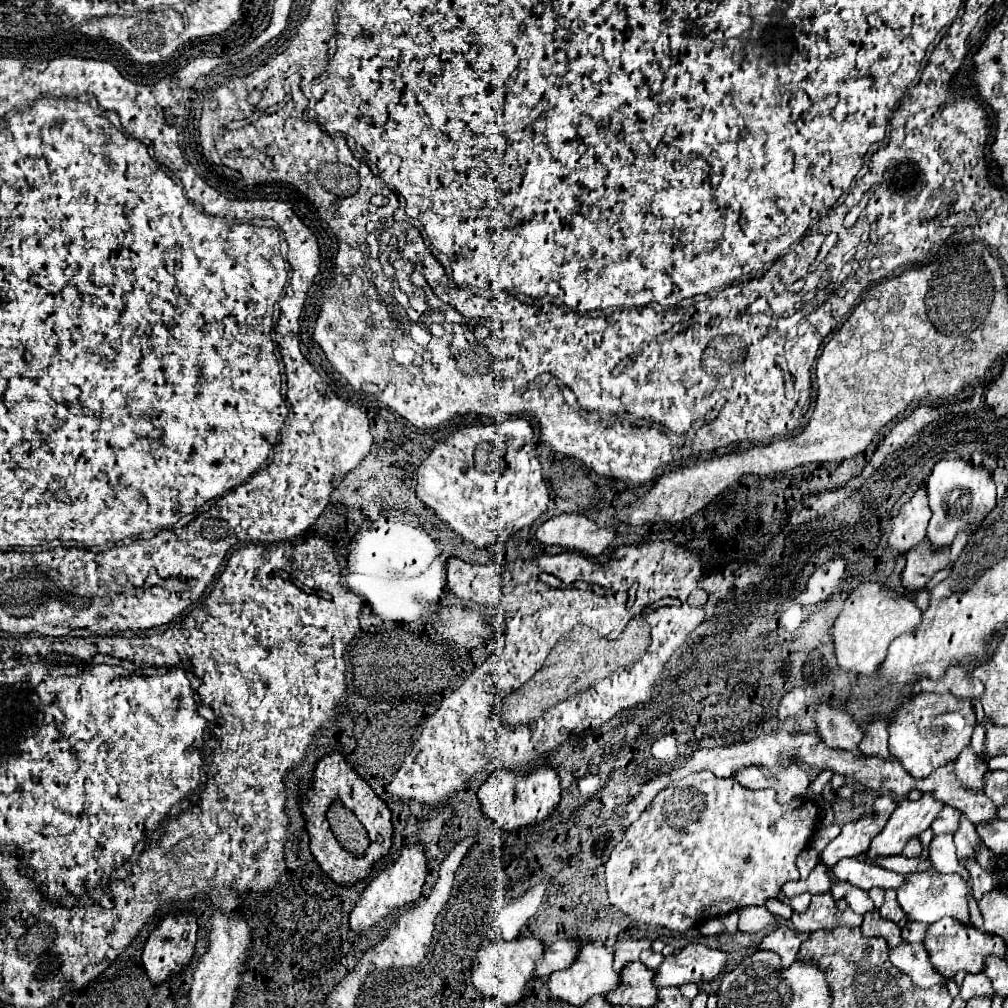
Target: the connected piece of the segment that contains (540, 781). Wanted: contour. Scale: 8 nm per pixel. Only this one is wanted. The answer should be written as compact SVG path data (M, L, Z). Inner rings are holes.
M541 765L529 773L515 773L509 769L497 769L477 791L481 809L487 813L501 829L515 831L523 825L531 825L535 821L545 819L559 803L559 773L551 765Z

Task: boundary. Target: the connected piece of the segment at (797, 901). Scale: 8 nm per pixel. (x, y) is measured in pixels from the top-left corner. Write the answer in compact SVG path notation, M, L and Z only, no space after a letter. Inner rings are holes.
M779 891L779 897L777 897L777 899L779 899L779 901L783 901L785 905L789 905L791 909L799 913L803 913L807 911L809 907L811 895L809 895L809 893L804 893L800 896L787 899L787 897L785 897L785 893L783 893L783 891Z

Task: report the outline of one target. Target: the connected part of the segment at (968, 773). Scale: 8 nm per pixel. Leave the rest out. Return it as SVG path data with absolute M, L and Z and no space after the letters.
M969 747L969 749L963 749L963 753L959 753L959 757L955 759L955 775L957 779L967 787L967 789L983 789L983 783L985 783L985 773L987 773L987 763L985 761L979 761L979 755L975 755L975 751Z

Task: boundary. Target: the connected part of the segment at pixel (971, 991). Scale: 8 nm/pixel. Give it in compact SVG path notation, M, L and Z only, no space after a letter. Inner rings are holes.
M975 973L975 975L967 975L965 981L963 981L963 987L959 991L959 995L967 1001L971 997L977 997L977 995L987 995L991 997L993 995L993 989L991 989L991 981L985 973Z

